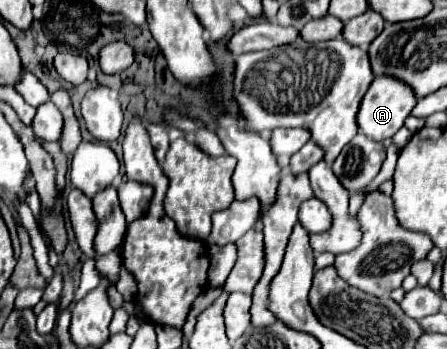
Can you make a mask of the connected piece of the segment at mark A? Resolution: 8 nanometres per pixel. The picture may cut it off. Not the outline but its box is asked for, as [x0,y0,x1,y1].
[357,75,417,141]

